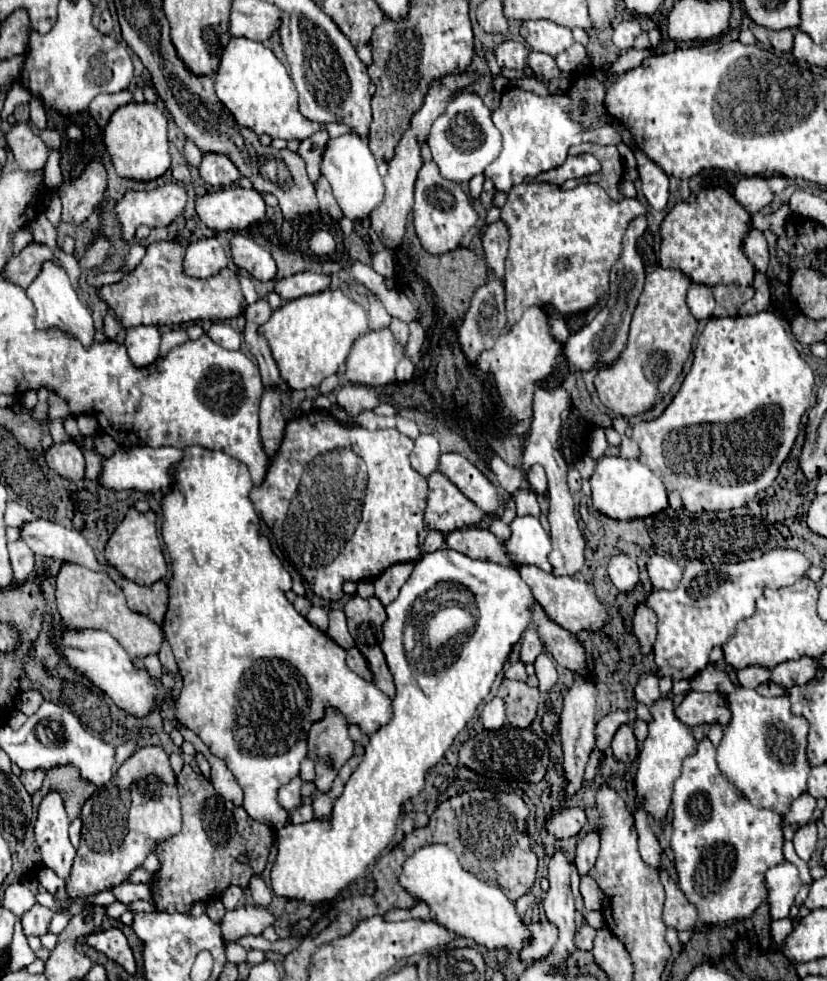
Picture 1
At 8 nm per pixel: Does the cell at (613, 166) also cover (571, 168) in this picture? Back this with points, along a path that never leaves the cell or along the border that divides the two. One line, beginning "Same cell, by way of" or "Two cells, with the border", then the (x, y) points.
Two cells, with the border (568, 156), (578, 156), (579, 153), (591, 153), (593, 156), (596, 156), (601, 163), (601, 171), (593, 175)

